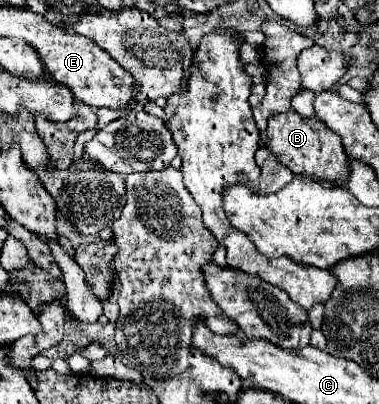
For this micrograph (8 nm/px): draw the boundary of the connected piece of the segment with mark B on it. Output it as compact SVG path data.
M294 110L286 114L272 114L268 120L268 128L266 132L262 132L260 138L262 144L278 158L278 162L290 168L294 174L306 172L308 176L326 178L340 184L344 184L348 178L350 162L344 154L340 136L336 136L336 132L332 132L316 118L304 118Z

